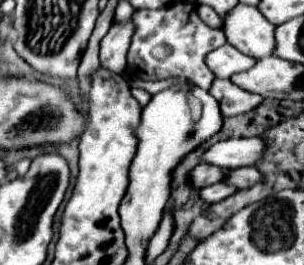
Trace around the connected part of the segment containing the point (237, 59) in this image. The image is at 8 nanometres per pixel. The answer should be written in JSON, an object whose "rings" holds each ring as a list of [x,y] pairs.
{"rings":[[[226,42],[224,46],[212,50],[206,56],[206,64],[214,72],[216,78],[230,78],[230,76],[234,76],[238,72],[250,70],[256,64],[256,60],[242,54],[242,52],[238,52],[232,44]]]}

